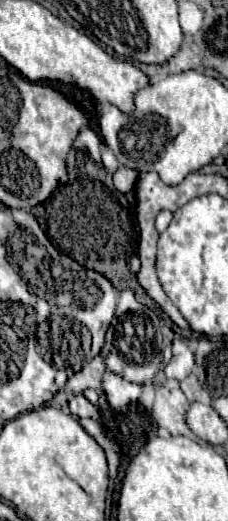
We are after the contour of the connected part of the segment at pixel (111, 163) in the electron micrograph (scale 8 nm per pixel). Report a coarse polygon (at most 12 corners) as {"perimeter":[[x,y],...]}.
{"perimeter":[[103,146],[103,166],[113,174],[119,166],[113,152]]}

